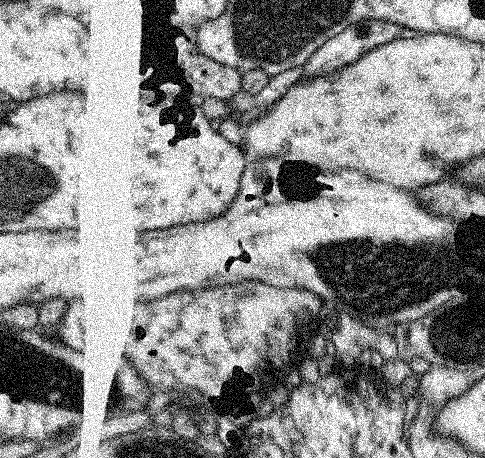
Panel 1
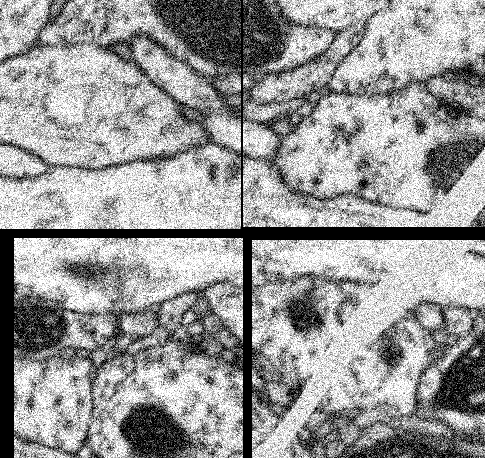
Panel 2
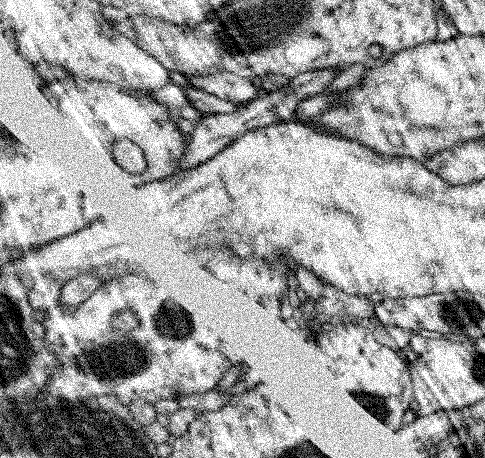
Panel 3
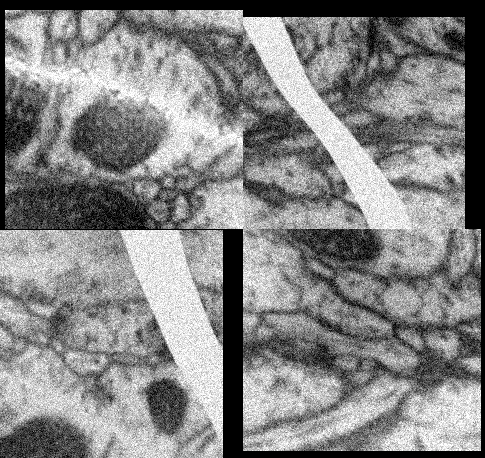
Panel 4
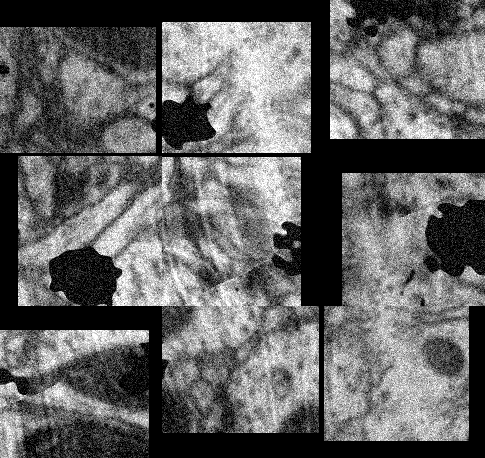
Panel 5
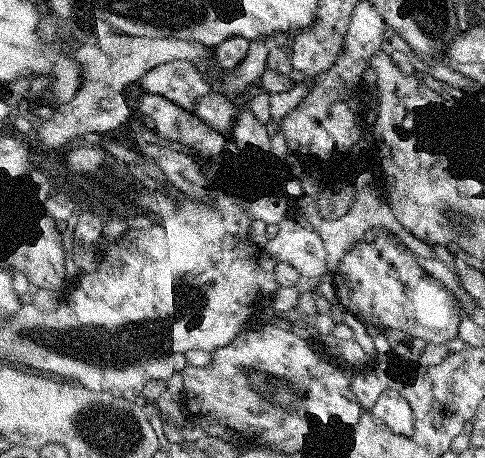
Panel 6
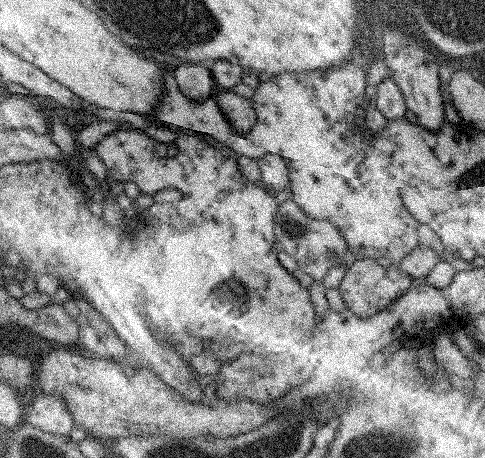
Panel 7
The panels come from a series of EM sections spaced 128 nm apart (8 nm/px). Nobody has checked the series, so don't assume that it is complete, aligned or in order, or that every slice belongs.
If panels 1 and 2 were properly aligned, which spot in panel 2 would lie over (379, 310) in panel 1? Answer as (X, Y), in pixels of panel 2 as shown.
(131, 306)

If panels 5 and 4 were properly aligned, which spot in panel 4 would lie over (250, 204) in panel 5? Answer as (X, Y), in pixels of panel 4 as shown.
(247, 215)

